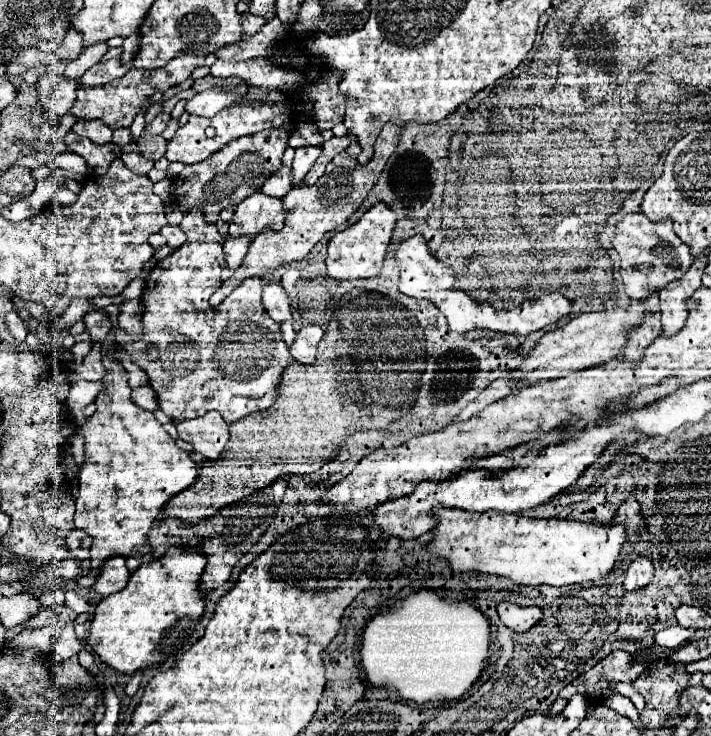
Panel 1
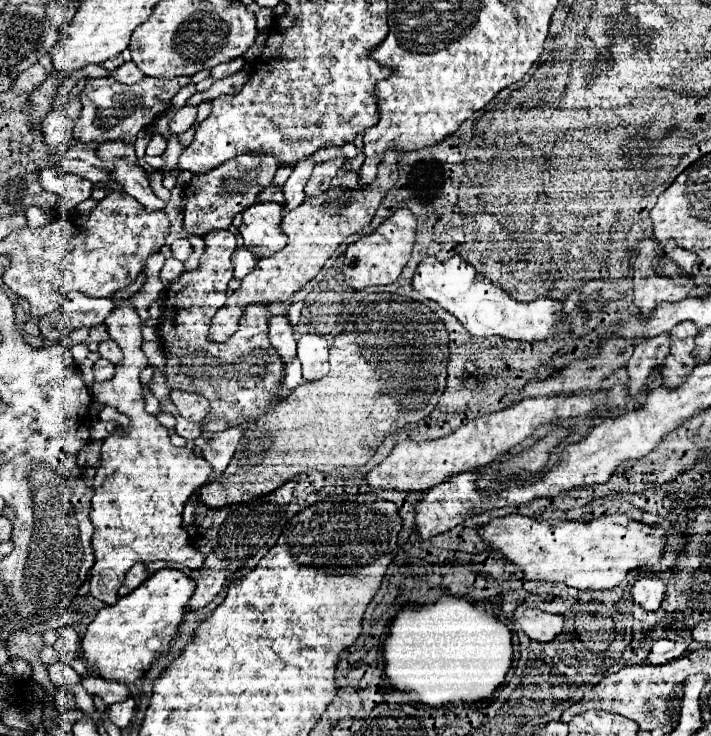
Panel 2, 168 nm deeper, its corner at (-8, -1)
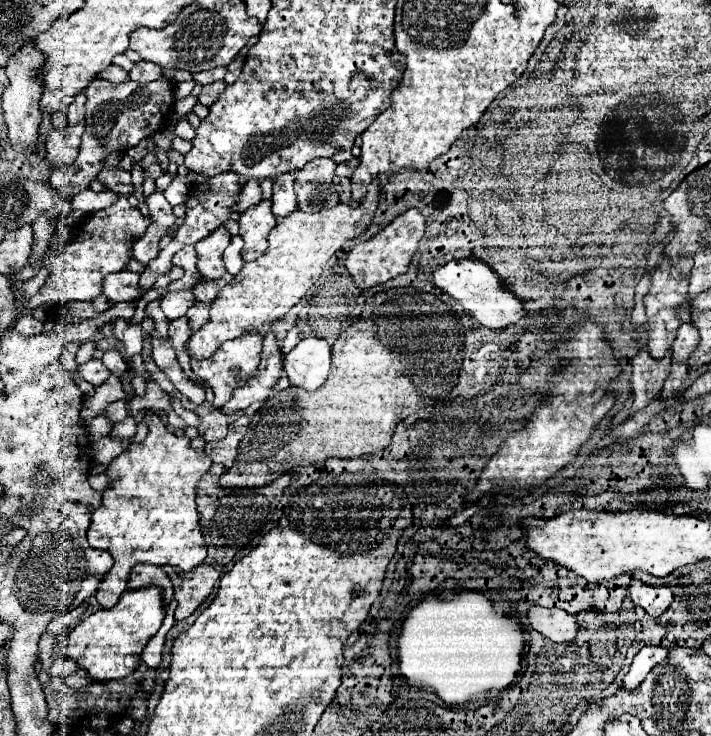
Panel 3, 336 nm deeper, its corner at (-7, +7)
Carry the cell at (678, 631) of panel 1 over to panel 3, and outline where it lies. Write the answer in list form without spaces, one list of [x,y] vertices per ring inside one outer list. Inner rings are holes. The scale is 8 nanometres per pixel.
[[[647,644],[643,646],[635,658],[633,658],[633,664],[629,668],[629,672],[625,674],[625,688],[633,688],[633,686],[639,686],[639,680],[645,680],[645,676],[649,674],[649,670],[663,662],[665,658],[669,656],[669,648],[663,648],[663,646],[653,646],[653,644]]]

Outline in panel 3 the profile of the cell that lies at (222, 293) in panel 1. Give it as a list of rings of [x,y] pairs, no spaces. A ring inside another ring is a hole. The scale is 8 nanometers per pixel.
[[[375,176],[361,204],[325,206],[319,212],[303,212],[297,208],[297,212],[291,212],[291,216],[279,220],[277,226],[269,232],[267,252],[253,262],[245,262],[245,266],[231,280],[231,284],[227,284],[211,302],[209,322],[201,330],[193,332],[193,336],[185,344],[189,356],[209,358],[225,340],[237,338],[249,330],[261,332],[265,324],[283,318],[289,312],[289,308],[297,304],[315,284],[327,260],[347,240],[367,230],[367,226],[373,220],[379,198],[381,198],[381,182],[379,176]]]

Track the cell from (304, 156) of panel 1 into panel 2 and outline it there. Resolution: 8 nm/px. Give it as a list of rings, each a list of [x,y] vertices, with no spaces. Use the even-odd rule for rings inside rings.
[[[304,160],[304,164],[296,164],[296,168],[290,174],[290,178],[282,186],[282,192],[284,192],[284,198],[286,198],[284,200],[286,210],[298,208],[306,200],[302,188],[308,182],[308,174],[312,172],[312,168],[314,168],[314,160]]]

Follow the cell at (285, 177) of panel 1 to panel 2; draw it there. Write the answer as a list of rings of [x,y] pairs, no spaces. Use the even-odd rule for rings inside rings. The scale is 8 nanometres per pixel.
[[[268,186],[260,192],[258,200],[256,202],[278,202],[278,204],[284,204],[284,194],[282,194],[282,188],[278,186]]]

